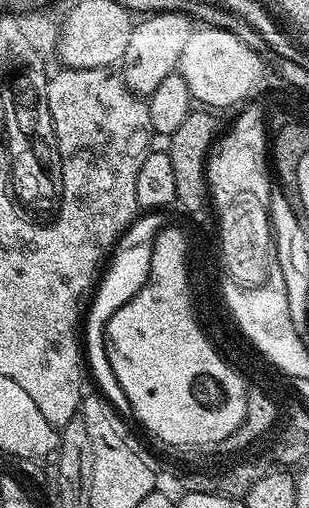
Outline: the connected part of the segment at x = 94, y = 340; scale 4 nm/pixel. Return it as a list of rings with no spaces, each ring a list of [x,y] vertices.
[[[161,211],[146,212],[138,216],[126,233],[122,233],[111,254],[110,265],[104,270],[92,294],[93,306],[87,309],[87,316],[83,321],[83,357],[87,362],[92,384],[93,381],[97,384],[96,392],[108,399],[111,407],[115,407],[118,417],[122,419],[132,418],[133,408],[131,403],[127,403],[127,395],[123,395],[123,387],[119,387],[119,379],[115,379],[115,371],[111,371],[111,363],[105,350],[105,324],[111,319],[111,315],[115,315],[115,311],[119,311],[119,307],[126,305],[141,290],[143,283],[147,283],[153,239],[166,228],[165,216]]]

